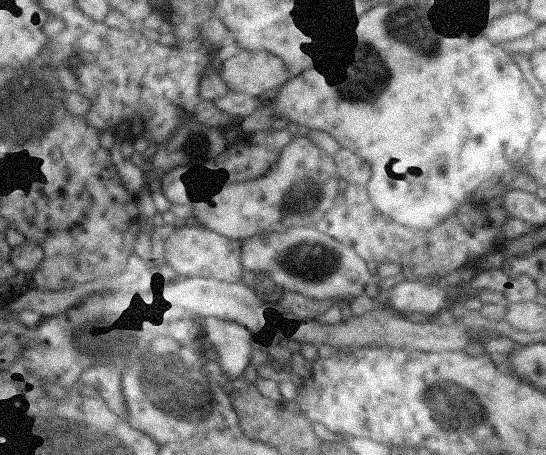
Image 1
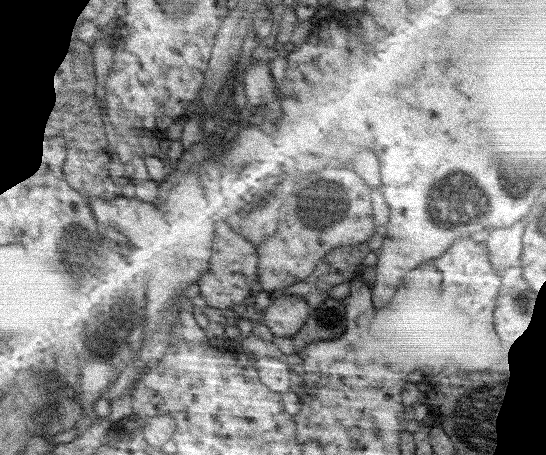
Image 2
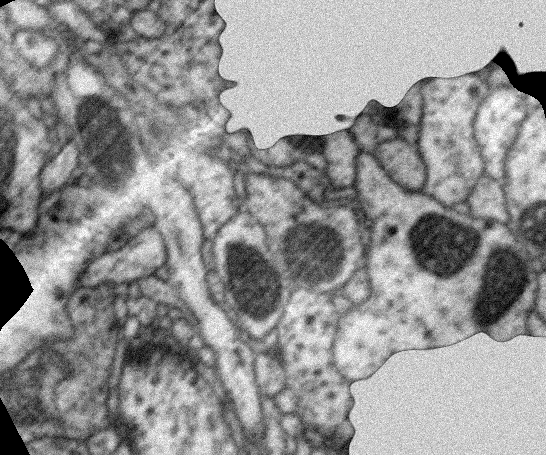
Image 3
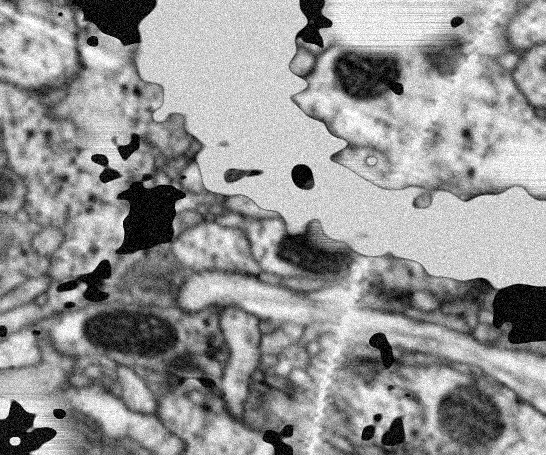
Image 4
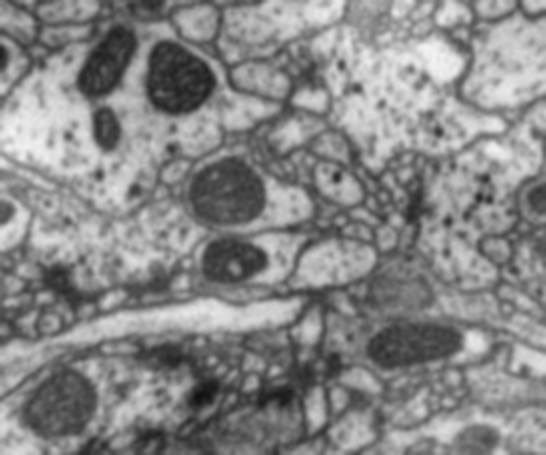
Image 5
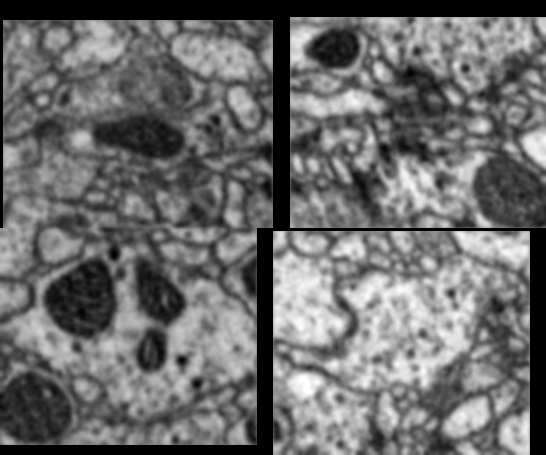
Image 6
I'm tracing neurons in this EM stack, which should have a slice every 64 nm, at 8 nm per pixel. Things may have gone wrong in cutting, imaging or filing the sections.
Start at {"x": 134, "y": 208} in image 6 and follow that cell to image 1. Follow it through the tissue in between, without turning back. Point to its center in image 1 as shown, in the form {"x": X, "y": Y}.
{"x": 106, "y": 378}

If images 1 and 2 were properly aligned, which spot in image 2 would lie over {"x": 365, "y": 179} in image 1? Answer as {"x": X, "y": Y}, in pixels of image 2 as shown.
{"x": 362, "y": 155}

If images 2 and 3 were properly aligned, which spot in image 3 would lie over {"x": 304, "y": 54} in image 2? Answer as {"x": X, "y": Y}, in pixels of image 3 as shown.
{"x": 316, "y": 411}

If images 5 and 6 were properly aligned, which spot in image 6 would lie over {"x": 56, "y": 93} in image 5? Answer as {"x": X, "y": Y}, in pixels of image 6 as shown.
{"x": 199, "y": 310}

